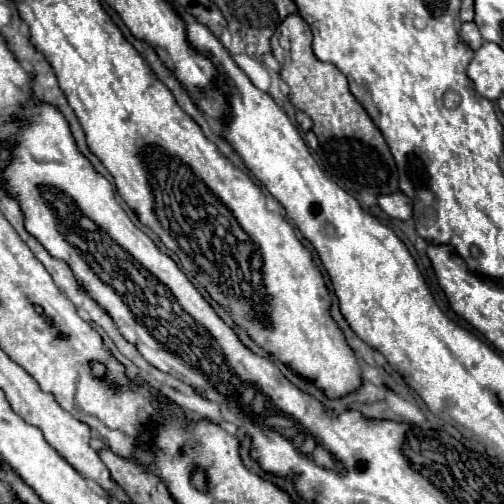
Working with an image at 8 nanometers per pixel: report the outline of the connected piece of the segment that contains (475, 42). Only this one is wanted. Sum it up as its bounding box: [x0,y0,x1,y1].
[461,22,483,50]

